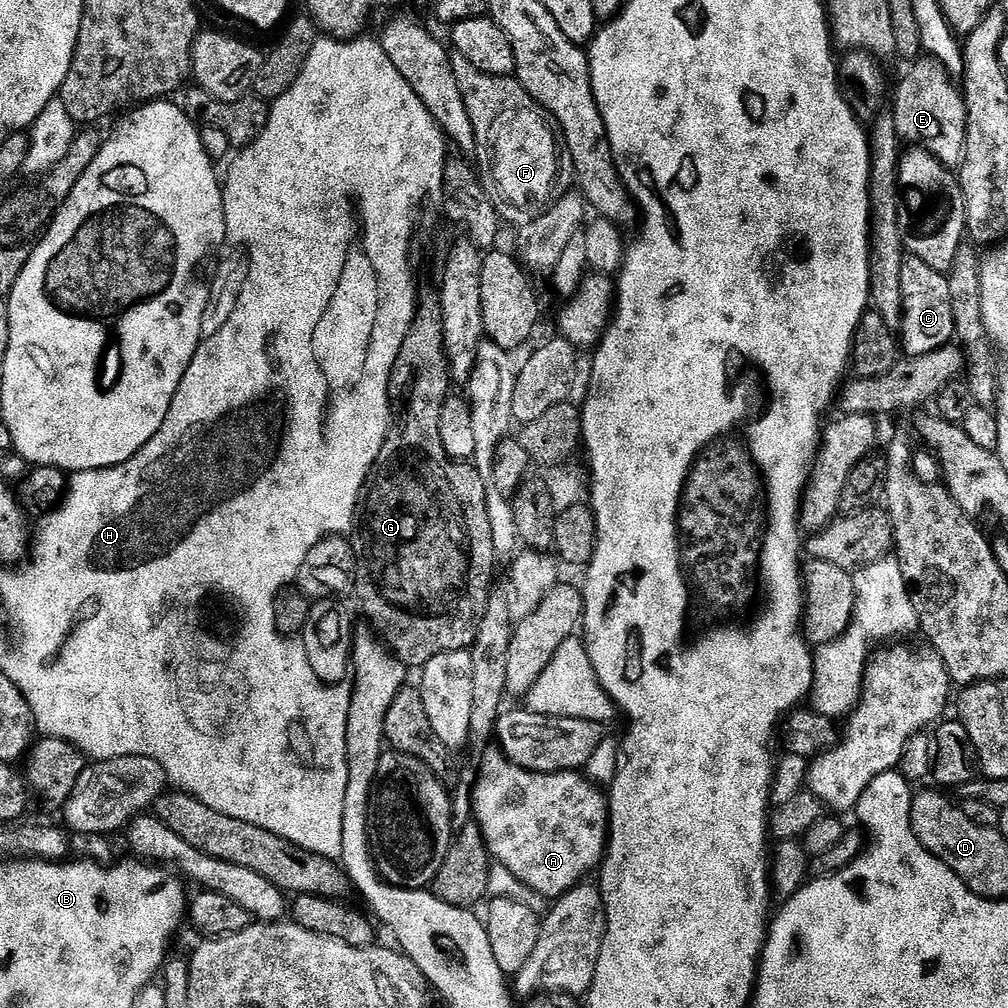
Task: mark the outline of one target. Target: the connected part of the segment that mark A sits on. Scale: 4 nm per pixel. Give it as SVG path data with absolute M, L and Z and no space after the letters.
M495 754L480 768L480 781L476 784L476 789L472 792L472 808L476 811L474 816L475 823L480 825L480 833L484 836L484 843L488 845L488 851L491 859L497 865L501 864L510 875L516 880L521 880L526 887L532 892L537 892L540 896L553 896L559 898L566 895L569 891L575 888L585 878L599 869L606 849L610 843L610 800L607 795L604 796L587 780L586 777L580 776L579 771L575 772L528 772L525 768L520 768L512 763L511 760L503 755Z

